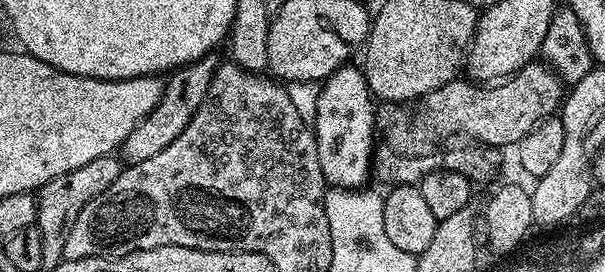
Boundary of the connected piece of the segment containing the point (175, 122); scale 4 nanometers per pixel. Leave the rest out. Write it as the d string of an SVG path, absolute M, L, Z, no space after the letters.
M214 54L201 56L194 63L183 64L181 68L175 68L169 73L170 81L168 79L165 81L162 97L152 110L152 114L145 116L136 126L136 130L132 130L132 134L128 134L128 138L124 138L120 156L127 165L139 164L145 162L147 158L160 154L160 150L164 150L164 146L172 146L172 142L176 142L176 138L180 138L180 134L184 134L184 126L188 126L188 122L192 122L192 114L196 114L196 110L200 110L210 89L214 71L218 69L220 63L219 57L216 57L217 55Z

